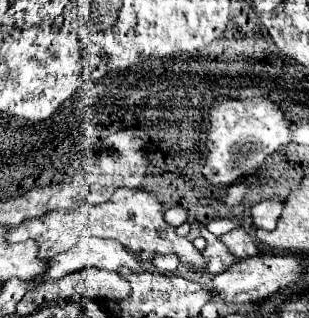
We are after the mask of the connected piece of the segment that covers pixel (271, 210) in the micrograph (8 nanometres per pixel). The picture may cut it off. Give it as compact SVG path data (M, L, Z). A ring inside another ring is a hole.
M263 200L263 202L255 204L251 208L251 218L253 218L255 228L273 232L275 226L277 226L277 220L281 216L281 210L283 210L283 204L271 202L271 200Z

